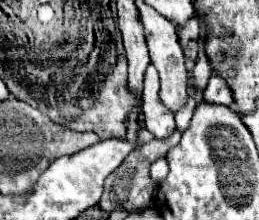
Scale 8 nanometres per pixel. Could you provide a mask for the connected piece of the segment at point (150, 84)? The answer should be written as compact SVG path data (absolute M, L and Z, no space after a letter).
M148 65L148 69L146 69L142 113L144 113L144 127L156 139L170 137L176 131L174 113L170 109L164 109L164 103L158 97L158 71L154 65Z

